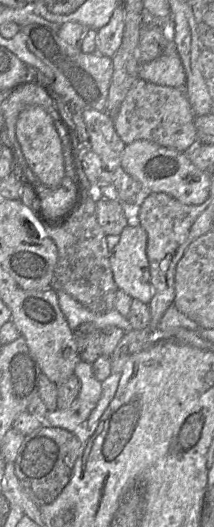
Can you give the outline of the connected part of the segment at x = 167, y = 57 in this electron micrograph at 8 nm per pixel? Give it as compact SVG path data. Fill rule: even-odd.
M171 40L159 57L150 62L140 63L138 76L152 83L183 89L186 73L175 43Z

